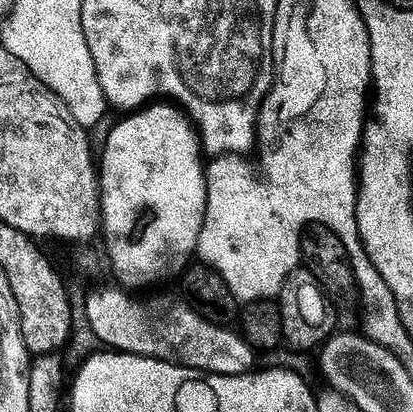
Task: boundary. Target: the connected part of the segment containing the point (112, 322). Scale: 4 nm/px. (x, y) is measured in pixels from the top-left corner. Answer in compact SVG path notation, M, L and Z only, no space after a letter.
M111 285L101 290L93 289L86 304L90 326L109 351L162 360L175 366L201 370L203 374L238 376L257 369L257 351L243 336L235 329L206 320L187 301L144 298L148 296L137 296L119 285Z

